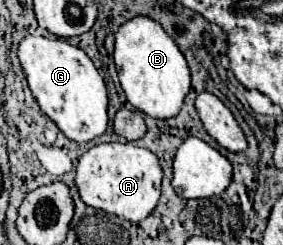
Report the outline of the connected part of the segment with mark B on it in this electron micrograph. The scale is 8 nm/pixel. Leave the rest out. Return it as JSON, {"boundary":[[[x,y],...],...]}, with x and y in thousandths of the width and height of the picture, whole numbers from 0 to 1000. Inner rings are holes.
{"boundary":[[[470,69],[449,94],[435,94],[420,110],[420,127],[406,135],[406,224],[399,233],[406,233],[428,363],[449,396],[449,412],[477,445],[491,445],[498,461],[548,478],[548,486],[604,486],[640,453],[647,404],[675,363],[668,273],[661,273],[647,216],[625,200],[618,167],[576,127],[576,110],[562,94],[548,94],[541,78],[519,78],[519,69]]]}

